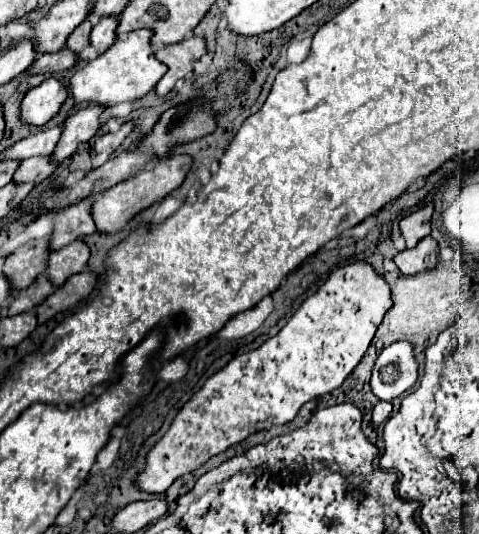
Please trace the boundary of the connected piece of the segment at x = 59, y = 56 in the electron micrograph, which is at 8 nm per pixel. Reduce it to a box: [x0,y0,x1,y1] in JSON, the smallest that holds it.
[27,48,77,74]

